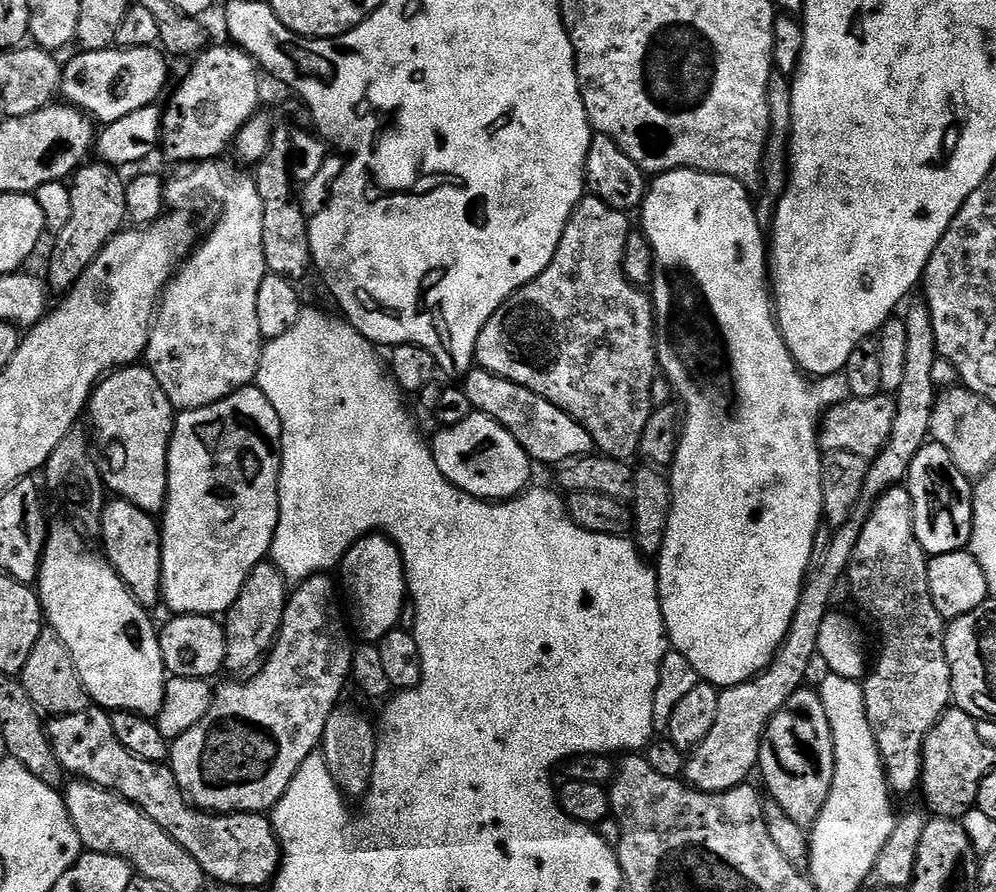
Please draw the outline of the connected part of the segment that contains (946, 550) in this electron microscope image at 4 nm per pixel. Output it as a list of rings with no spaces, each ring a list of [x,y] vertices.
[[[929,442],[922,446],[922,450],[918,450],[908,471],[906,487],[914,510],[914,534],[922,550],[927,552],[929,557],[963,552],[971,545],[972,523],[974,522],[974,506],[972,505],[974,484],[966,478],[966,474],[962,474],[962,470],[958,470],[958,466],[954,466],[954,458],[950,458],[950,450],[946,450],[946,446]]]

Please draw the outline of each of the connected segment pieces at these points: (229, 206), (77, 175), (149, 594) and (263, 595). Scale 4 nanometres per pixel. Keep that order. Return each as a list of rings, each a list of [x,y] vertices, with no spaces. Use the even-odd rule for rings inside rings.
[[[217,158],[193,163],[187,170],[181,171],[184,172],[181,176],[169,179],[166,184],[166,200],[173,209],[183,209],[188,206],[184,204],[191,200],[209,200],[220,207],[220,221],[213,226],[212,233],[197,243],[165,288],[148,339],[146,366],[154,378],[158,378],[162,390],[166,390],[166,398],[170,398],[176,410],[210,406],[240,388],[249,387],[255,381],[260,368],[260,353],[266,343],[258,330],[258,286],[262,286],[262,278],[268,272],[262,250],[264,207],[255,175],[226,161]]]
[[[103,162],[85,163],[76,169],[70,180],[70,199],[74,202],[74,214],[70,218],[70,223],[58,233],[55,233],[54,240],[56,245],[52,248],[52,257],[48,260],[48,276],[46,283],[53,293],[67,294],[82,278],[82,274],[98,258],[98,254],[107,244],[117,236],[125,227],[128,220],[128,211],[126,210],[126,180],[120,177],[121,174],[111,164]]]
[[[112,498],[105,503],[100,514],[98,529],[100,540],[104,543],[103,555],[112,569],[122,578],[126,590],[144,608],[155,610],[161,607],[160,583],[162,582],[162,538],[160,524],[153,513],[138,510],[130,502],[119,498]]]
[[[265,562],[250,570],[250,578],[246,578],[242,594],[238,594],[234,606],[228,608],[222,620],[226,634],[224,668],[227,671],[248,674],[264,663],[264,657],[272,651],[276,635],[280,632],[289,595],[289,581],[284,579],[275,564]]]

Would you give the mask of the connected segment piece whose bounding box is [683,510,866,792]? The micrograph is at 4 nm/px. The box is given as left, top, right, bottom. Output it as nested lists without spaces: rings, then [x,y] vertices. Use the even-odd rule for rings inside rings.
[[[857,510],[853,512],[851,520],[833,531],[830,550],[826,550],[822,566],[815,568],[805,579],[804,589],[798,598],[798,610],[794,610],[790,630],[771,664],[751,680],[720,692],[718,718],[714,718],[710,734],[702,738],[700,745],[692,749],[684,761],[683,779],[693,788],[703,792],[725,792],[745,783],[749,779],[748,775],[757,771],[766,726],[774,718],[774,714],[782,710],[784,703],[805,687],[808,667],[811,666],[812,659],[817,659],[820,651],[818,634],[822,634],[822,622],[826,622],[832,608],[830,593],[833,592],[834,582],[847,573],[865,519],[865,513]]]

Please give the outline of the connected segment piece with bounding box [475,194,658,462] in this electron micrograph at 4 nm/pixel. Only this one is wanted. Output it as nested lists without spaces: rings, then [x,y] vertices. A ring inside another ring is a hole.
[[[585,195],[584,199],[574,210],[574,214],[562,234],[562,242],[558,242],[558,250],[554,254],[550,266],[546,266],[546,270],[542,270],[542,274],[538,274],[538,278],[534,278],[526,286],[518,289],[492,315],[490,322],[486,322],[482,334],[478,334],[475,359],[475,363],[479,367],[490,370],[510,382],[518,382],[518,386],[526,386],[526,390],[534,390],[534,394],[546,398],[546,402],[554,402],[554,406],[558,406],[558,410],[570,414],[570,418],[574,418],[588,431],[593,445],[603,455],[625,462],[631,461],[633,459],[631,456],[635,457],[640,451],[642,430],[646,430],[646,422],[650,422],[654,411],[651,402],[651,387],[654,386],[654,382],[658,379],[656,309],[652,307],[651,295],[643,287],[631,284],[628,281],[628,276],[624,273],[624,255],[626,254],[626,242],[630,231],[628,220],[630,220],[629,213],[619,212],[610,206],[606,206],[606,202],[602,202],[597,196]]]

